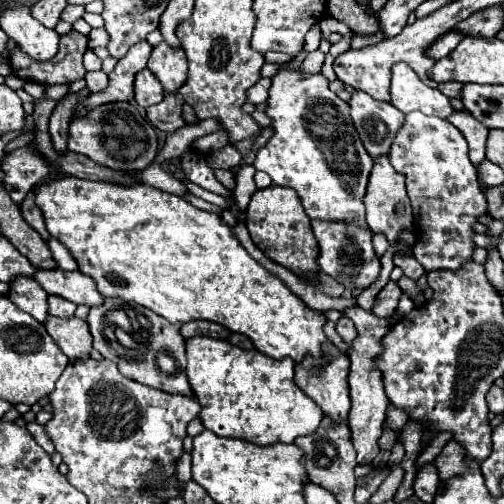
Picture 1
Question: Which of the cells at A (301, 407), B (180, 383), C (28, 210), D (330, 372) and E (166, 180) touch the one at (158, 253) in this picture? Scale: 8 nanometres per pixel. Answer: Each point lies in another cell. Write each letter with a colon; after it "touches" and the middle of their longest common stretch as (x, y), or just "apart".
A: touches (274, 357)
B: touches (146, 308)
C: touches (42, 213)
D: touches (311, 360)
E: touches (161, 189)

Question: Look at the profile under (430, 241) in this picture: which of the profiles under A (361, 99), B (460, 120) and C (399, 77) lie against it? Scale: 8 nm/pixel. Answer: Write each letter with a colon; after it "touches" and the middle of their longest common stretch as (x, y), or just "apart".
A: touches (395, 134)
B: touches (465, 141)
C: touches (425, 114)

